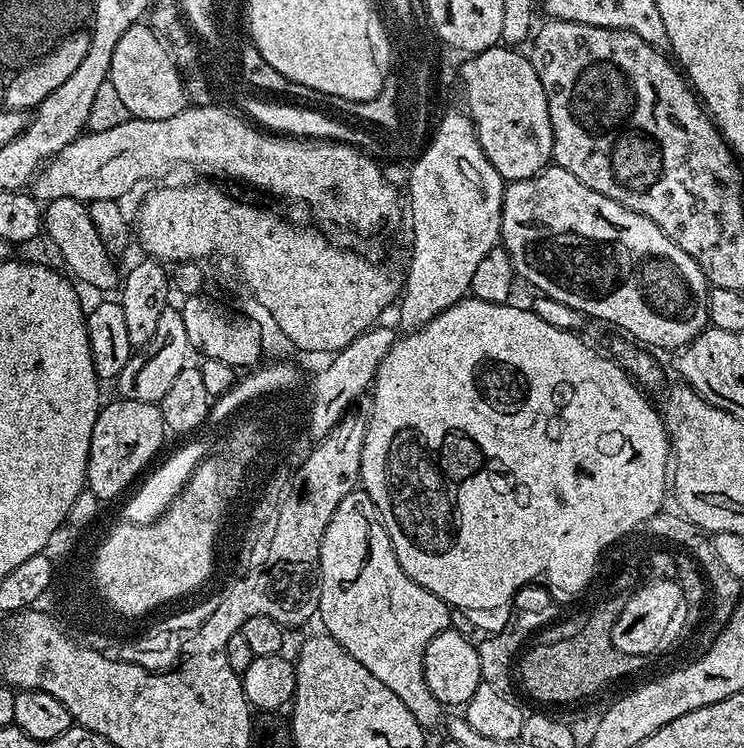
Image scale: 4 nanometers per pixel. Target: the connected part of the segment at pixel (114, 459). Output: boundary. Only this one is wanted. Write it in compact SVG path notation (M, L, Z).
M115 399L101 407L90 434L86 488L102 502L114 499L155 458L166 437L160 404Z

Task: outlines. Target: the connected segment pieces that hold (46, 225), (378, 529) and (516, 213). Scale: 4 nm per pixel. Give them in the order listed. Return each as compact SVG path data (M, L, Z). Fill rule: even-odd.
M58 198L57 200L47 201L42 212L42 228L46 236L48 232L53 246L56 247L57 254L64 259L65 266L69 268L67 271L81 285L83 285L82 283L89 284L90 287L104 292L100 294L111 293L108 292L111 288L112 291L119 289L122 283L121 269L116 269L115 262L117 261L103 245L94 224L90 222L88 205L85 201L75 200L74 198Z
M354 490L346 494L346 498L338 502L338 510L330 514L326 534L322 534L318 620L324 623L323 631L335 638L350 654L350 658L358 658L358 662L362 662L362 666L366 666L366 670L378 678L378 682L383 682L390 690L394 690L394 694L398 694L398 698L402 698L406 710L414 714L414 718L425 730L436 728L439 724L441 727L446 712L445 705L440 704L438 698L430 694L430 686L426 686L426 646L430 646L438 634L449 631L451 614L450 605L445 600L418 586L418 582L411 580L406 570L402 570L378 510L367 492Z
M549 166L536 176L513 180L504 189L500 239L508 252L515 275L533 284L537 293L566 302L585 317L605 320L621 328L625 337L649 349L679 350L692 343L698 333L709 327L708 294L710 285L698 262L682 250L650 218L590 190L570 170Z

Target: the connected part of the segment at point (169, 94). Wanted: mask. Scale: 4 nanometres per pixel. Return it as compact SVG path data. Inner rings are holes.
M147 23L130 26L118 46L114 46L114 58L110 62L108 79L118 90L129 117L138 120L165 120L174 118L186 106L186 93L180 69L170 55L165 41Z

